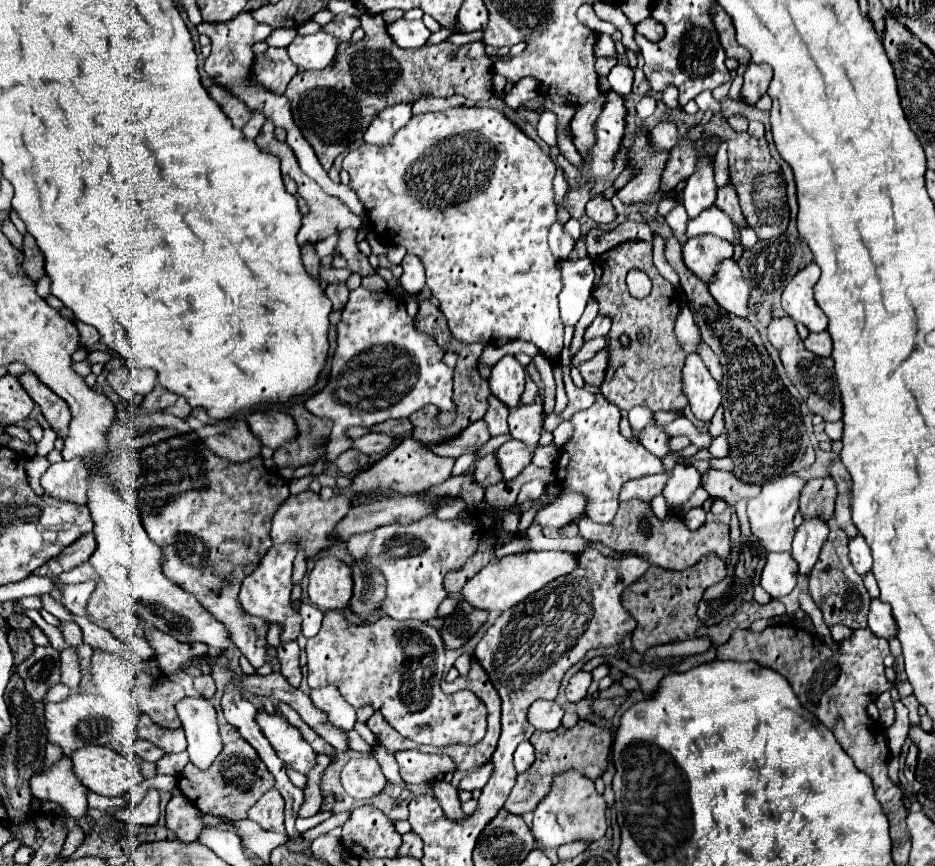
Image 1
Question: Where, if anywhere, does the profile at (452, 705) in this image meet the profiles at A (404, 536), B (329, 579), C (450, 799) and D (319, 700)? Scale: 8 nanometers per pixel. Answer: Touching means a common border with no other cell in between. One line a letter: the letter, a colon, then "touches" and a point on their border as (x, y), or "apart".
A: touches (404, 620)
B: touches (332, 610)
C: apart
D: touches (339, 693)

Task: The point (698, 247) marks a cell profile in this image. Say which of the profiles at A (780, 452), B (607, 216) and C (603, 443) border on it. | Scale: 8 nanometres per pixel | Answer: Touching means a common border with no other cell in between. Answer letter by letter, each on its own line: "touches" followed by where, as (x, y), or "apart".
A: touches (690, 270)
B: apart
C: apart

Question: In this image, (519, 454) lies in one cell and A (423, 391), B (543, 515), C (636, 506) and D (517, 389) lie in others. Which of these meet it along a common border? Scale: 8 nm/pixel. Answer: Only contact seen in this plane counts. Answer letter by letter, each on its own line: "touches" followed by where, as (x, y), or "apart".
A: apart
B: apart
C: apart
D: apart

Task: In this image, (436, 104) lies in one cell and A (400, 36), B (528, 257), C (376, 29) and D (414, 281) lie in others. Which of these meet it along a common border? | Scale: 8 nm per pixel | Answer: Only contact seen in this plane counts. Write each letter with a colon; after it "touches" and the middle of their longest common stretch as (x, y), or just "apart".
A: apart
B: touches (438, 111)
C: touches (440, 96)
D: apart

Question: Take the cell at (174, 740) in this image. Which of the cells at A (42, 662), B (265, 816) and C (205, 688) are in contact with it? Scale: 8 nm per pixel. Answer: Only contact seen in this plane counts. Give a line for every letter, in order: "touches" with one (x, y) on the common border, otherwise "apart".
A: apart
B: apart
C: apart

